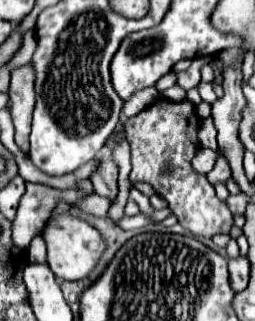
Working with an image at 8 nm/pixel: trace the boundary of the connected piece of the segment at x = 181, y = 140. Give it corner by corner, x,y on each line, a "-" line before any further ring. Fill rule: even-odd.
157,99
147,109
127,119
125,131
133,165
129,178
133,183
145,181
153,185
155,193
169,203
169,209
177,215
181,227
185,227
193,235
211,239
217,233
229,233
229,229
233,227
233,215
229,213
227,205
215,195
215,189
207,181
207,177
191,169
191,159
199,149
197,129
199,119
193,103
187,99
181,103
-
165,165
169,165
169,171
165,171

